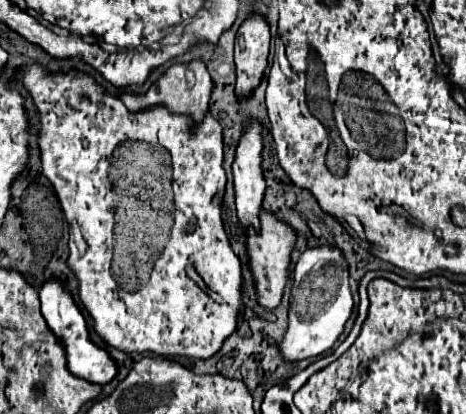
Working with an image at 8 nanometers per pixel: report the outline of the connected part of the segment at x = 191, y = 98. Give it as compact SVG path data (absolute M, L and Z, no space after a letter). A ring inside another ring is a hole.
M194 59L190 63L174 63L168 67L168 71L164 71L162 77L158 77L158 81L142 95L134 95L134 93L120 93L118 97L122 99L122 103L130 109L130 111L140 111L152 105L166 105L170 111L174 113L188 113L192 115L196 121L200 121L208 109L208 99L212 93L212 77L208 73L208 67L202 59ZM192 69L196 75L186 75L186 71Z

